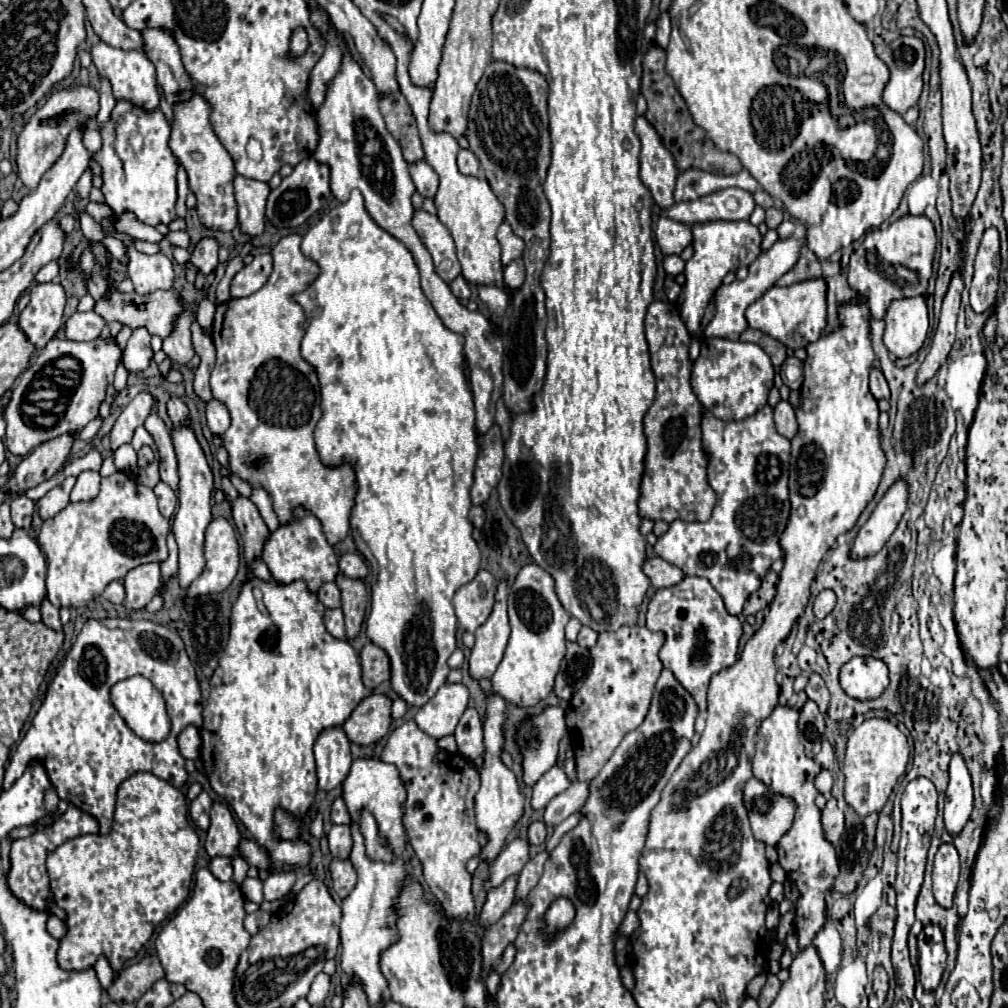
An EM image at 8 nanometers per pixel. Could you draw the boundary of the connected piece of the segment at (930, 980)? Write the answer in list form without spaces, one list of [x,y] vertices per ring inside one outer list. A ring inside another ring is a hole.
[[[930,923],[928,927],[924,927],[924,933],[918,935],[918,967],[920,967],[920,981],[926,991],[938,987],[944,963],[946,963],[946,949],[942,929],[940,925]]]

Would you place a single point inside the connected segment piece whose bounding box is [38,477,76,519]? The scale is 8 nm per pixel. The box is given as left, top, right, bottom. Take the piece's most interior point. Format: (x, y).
(54, 501)

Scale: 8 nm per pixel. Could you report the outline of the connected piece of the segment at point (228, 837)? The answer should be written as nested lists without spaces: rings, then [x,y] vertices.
[[[214,803],[210,811],[210,827],[206,835],[206,851],[210,857],[232,857],[240,843],[240,831],[232,817],[232,811],[224,803]]]

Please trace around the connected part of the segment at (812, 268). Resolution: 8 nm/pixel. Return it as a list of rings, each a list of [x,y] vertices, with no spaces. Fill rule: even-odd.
[[[804,245],[798,263],[794,265],[792,271],[788,271],[784,277],[780,277],[776,281],[778,287],[786,287],[792,283],[800,283],[800,281],[808,281],[808,279],[820,279],[822,277],[822,261],[816,259],[816,255]]]

